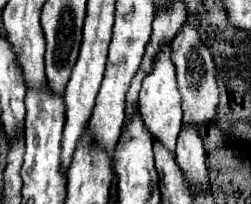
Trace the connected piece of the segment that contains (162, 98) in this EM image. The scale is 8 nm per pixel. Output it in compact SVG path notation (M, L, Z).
M171 46L163 48L155 58L153 72L143 80L143 88L139 94L139 112L143 116L143 126L151 134L151 138L167 148L167 152L175 154L175 144L181 128L181 96L175 82L175 68L171 62Z

